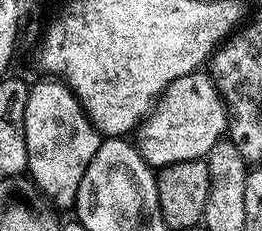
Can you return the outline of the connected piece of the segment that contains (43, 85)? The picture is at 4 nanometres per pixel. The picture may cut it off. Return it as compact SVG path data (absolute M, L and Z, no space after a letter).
M59 79L47 80L51 81L39 81L27 90L25 143L29 148L26 172L56 210L70 210L75 204L81 179L93 155L97 155L101 134L70 85Z

